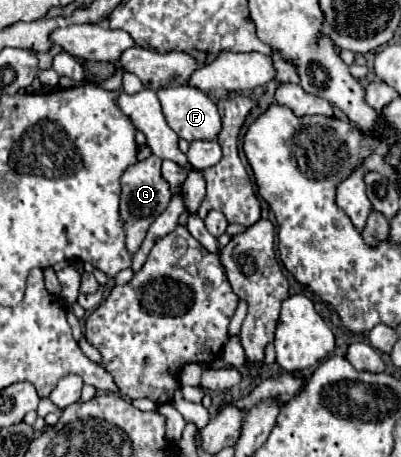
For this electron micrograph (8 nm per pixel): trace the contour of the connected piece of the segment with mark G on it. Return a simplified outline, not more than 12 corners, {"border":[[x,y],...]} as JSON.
{"border":[[158,156],[122,176],[120,218],[134,254],[170,202]]}

